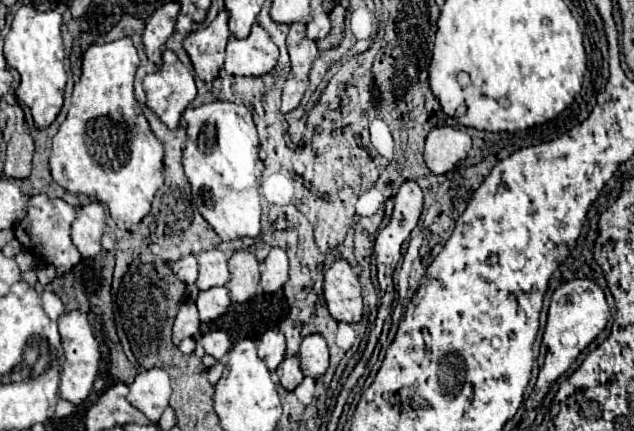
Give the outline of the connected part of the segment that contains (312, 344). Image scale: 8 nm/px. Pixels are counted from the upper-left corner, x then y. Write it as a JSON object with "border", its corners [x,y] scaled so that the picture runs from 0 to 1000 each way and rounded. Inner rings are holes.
{"border":[[[486,777],[473,800],[470,833],[479,870],[489,870],[495,879],[508,875],[517,856],[517,833],[521,833],[514,787],[508,787],[508,777]]]}

